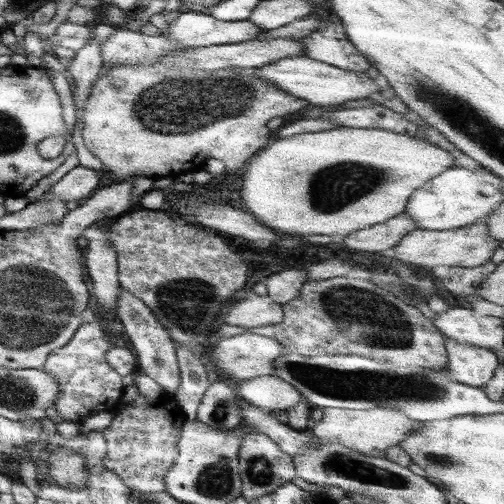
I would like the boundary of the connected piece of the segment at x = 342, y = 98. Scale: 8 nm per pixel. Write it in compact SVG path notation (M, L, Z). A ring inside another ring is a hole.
M306 56L280 58L256 68L254 75L276 85L278 90L284 90L292 98L304 100L312 106L339 106L352 100L368 99L379 92L378 81L368 77L367 72L355 73Z

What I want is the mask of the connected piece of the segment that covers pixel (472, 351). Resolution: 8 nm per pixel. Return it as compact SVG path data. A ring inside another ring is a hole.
M445 338L449 377L466 386L483 388L500 366L490 349Z

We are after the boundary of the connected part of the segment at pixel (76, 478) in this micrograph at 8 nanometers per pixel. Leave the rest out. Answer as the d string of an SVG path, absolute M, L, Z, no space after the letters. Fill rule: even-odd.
M56 448L50 453L48 467L49 478L62 488L74 490L87 485L86 462L80 453L72 452L68 448Z

